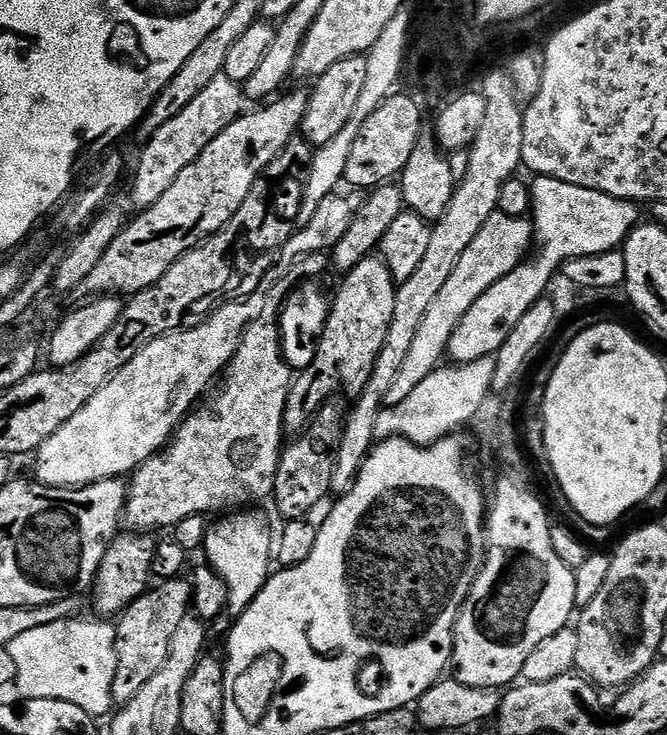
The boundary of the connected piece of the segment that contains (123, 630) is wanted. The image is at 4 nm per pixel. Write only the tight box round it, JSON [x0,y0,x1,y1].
[112,579,192,705]

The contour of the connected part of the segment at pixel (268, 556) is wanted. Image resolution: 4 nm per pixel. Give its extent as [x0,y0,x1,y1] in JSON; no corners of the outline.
[203,510,274,616]

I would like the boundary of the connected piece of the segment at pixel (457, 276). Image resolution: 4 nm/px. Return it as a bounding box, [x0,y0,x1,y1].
[385,210,533,405]

